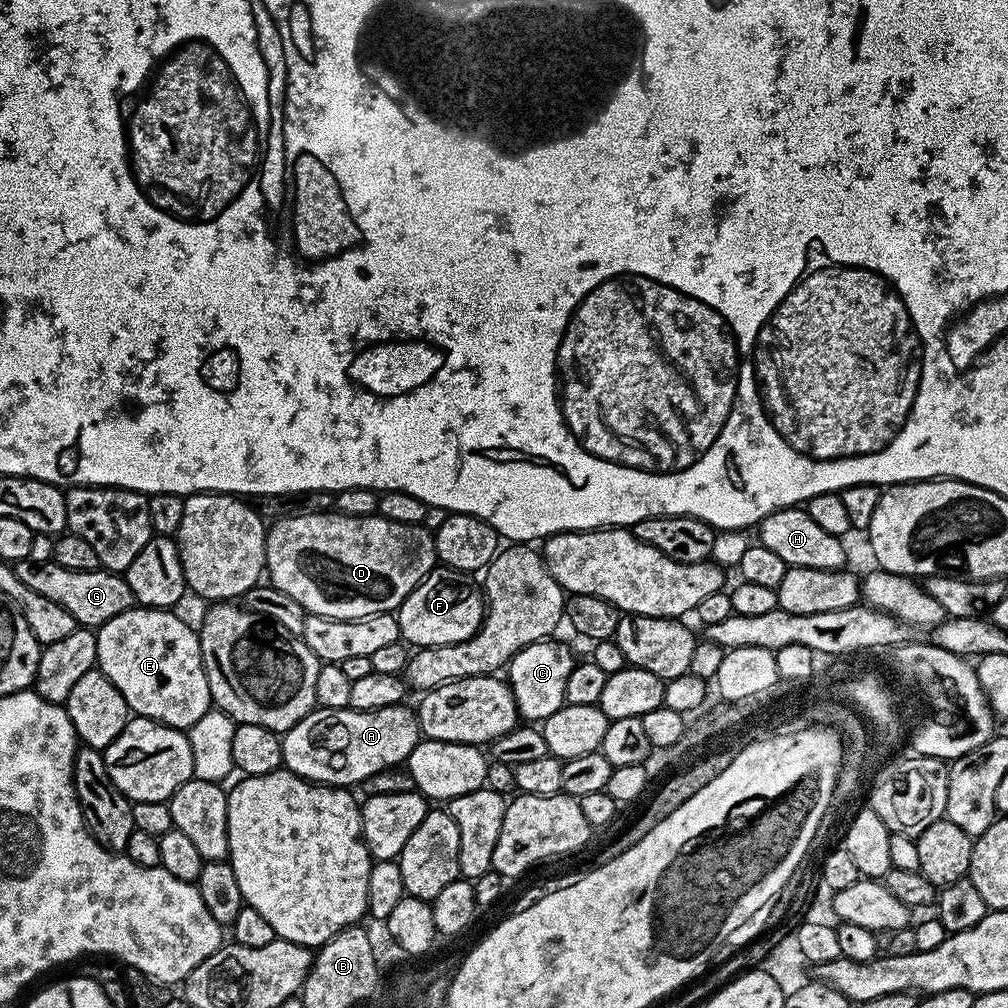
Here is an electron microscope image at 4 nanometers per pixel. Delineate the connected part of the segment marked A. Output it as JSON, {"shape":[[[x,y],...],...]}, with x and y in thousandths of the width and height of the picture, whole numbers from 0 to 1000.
{"shape":[[[396,697],[385,702],[371,703],[369,706],[356,706],[348,701],[314,701],[308,708],[304,708],[304,712],[297,714],[287,726],[281,727],[281,761],[302,774],[309,774],[312,778],[345,782],[357,779],[363,772],[379,764],[400,759],[411,744],[411,740],[419,733],[412,705],[408,701],[406,703],[401,701],[400,697]]]}

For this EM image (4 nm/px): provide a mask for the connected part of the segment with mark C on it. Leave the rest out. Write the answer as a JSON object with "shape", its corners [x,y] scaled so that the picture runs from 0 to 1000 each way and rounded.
{"shape":[[[550,633],[536,635],[520,642],[510,651],[502,664],[502,673],[511,690],[513,707],[521,715],[539,716],[561,698],[562,676],[571,653],[562,640],[551,635]]]}

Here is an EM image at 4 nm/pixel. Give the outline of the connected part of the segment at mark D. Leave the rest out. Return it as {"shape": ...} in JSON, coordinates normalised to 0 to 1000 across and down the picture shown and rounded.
{"shape":[[[335,507],[316,508],[315,510],[296,510],[295,512],[282,512],[280,515],[273,517],[265,525],[262,533],[264,538],[264,554],[262,555],[262,563],[264,571],[269,582],[280,585],[280,589],[288,589],[288,593],[292,593],[292,597],[296,597],[296,601],[300,601],[303,608],[311,611],[318,611],[319,613],[327,613],[328,615],[358,615],[364,611],[371,609],[379,609],[380,607],[392,608],[396,604],[397,599],[407,590],[416,579],[421,578],[421,574],[425,572],[425,568],[434,563],[435,555],[432,548],[432,534],[430,529],[425,528],[420,520],[412,520],[411,522],[403,522],[399,518],[387,518],[383,514],[379,514],[376,510],[372,512],[344,512]]]}

